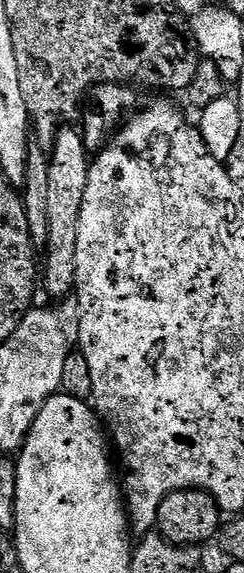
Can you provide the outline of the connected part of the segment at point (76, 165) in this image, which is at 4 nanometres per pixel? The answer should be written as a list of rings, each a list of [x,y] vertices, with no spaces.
[[[70,126],[60,128],[49,148],[49,238],[41,256],[41,288],[55,296],[51,298],[70,297],[75,286],[77,226],[81,222],[81,202],[85,198],[90,169],[91,160],[82,131],[75,129],[74,132]]]

